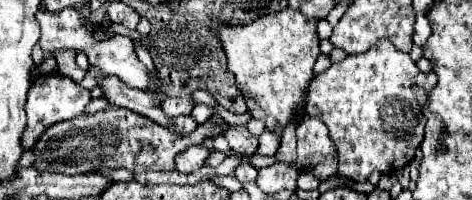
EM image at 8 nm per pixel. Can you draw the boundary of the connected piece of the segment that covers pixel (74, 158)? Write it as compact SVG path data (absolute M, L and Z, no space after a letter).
M111 106L95 114L81 114L73 120L51 124L33 146L33 168L39 172L61 174L85 174L109 168L127 168L131 172L173 170L175 156L181 150L193 144L201 144L207 137L222 135L227 126L222 117L214 114L189 136L173 136L173 132L167 128L153 124L153 120L145 120L145 116L139 116L137 112Z

